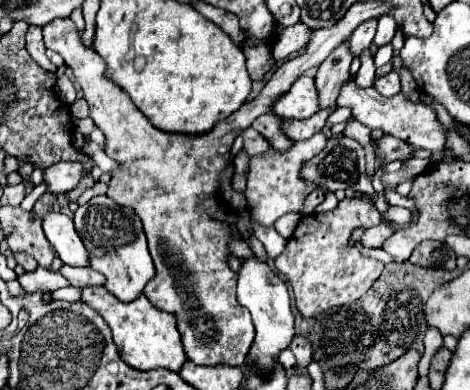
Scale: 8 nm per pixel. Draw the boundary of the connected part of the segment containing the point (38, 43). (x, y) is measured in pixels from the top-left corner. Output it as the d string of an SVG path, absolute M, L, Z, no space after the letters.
M29 25L26 34L26 49L31 57L46 71L56 71L56 65L50 63L44 49L44 41L42 41L42 27L38 25Z

